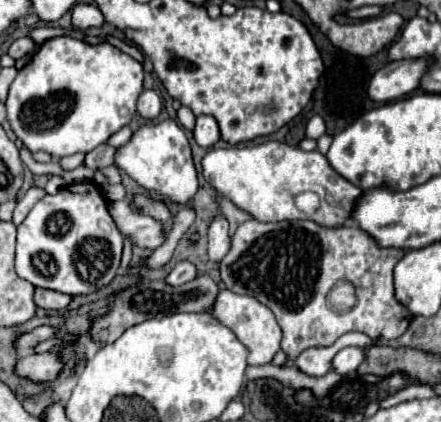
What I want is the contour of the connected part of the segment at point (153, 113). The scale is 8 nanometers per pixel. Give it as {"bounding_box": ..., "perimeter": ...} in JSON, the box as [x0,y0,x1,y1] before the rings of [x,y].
{"bounding_box":[137,91,161,119],"perimeter":[[[143,91],[139,95],[139,101],[137,101],[137,113],[143,117],[143,119],[157,119],[159,113],[161,113],[161,99],[155,91]]]}

